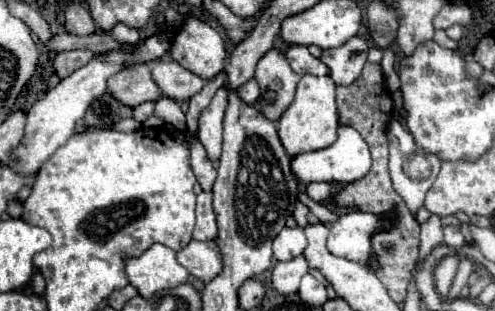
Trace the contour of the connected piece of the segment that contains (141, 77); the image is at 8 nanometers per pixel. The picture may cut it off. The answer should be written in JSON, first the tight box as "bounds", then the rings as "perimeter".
{"bounds":[107,64,159,106],"perimeter":[[[135,64],[131,68],[123,68],[107,80],[109,92],[125,106],[139,106],[149,100],[159,98],[159,88],[151,78],[149,64]]]}

